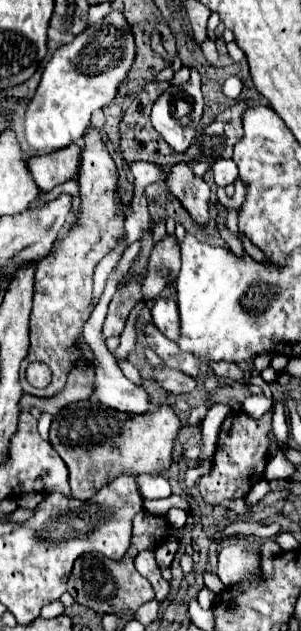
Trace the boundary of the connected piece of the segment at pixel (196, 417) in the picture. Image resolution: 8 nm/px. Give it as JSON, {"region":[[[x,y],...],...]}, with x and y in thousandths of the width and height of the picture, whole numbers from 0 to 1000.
{"region":[[[678,639],[671,645],[641,647],[628,662],[608,667],[608,678],[628,674],[661,672],[681,662],[691,648],[688,639]]]}

